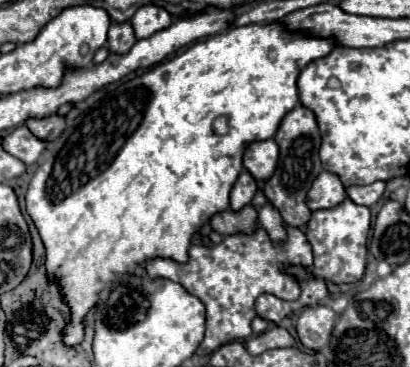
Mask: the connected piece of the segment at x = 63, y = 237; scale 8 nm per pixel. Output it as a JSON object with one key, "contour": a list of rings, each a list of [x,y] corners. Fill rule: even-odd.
{"contour":[[[267,23],[267,25],[245,25],[245,27],[235,27],[229,29],[227,33],[217,33],[213,37],[209,37],[203,43],[195,43],[193,47],[189,47],[187,51],[183,51],[181,55],[169,59],[167,63],[161,63],[157,67],[153,67],[151,71],[147,71],[141,77],[135,77],[119,87],[111,87],[103,99],[99,99],[89,111],[81,113],[75,119],[75,125],[71,129],[67,129],[63,133],[63,137],[59,141],[55,141],[53,145],[49,145],[49,149],[45,151],[45,161],[43,165],[37,169],[37,173],[33,175],[29,189],[27,189],[27,213],[33,219],[43,247],[45,247],[45,269],[47,269],[47,279],[51,283],[57,283],[59,293],[63,303],[69,307],[69,321],[61,331],[63,343],[67,347],[77,347],[81,345],[83,337],[85,337],[85,317],[87,313],[97,307],[101,303],[101,291],[105,291],[105,287],[113,289],[117,275],[133,275],[139,267],[143,267],[147,261],[151,259],[173,259],[177,263],[187,263],[189,261],[189,249],[191,249],[191,239],[201,231],[201,227],[217,213],[229,209],[229,193],[231,187],[235,183],[235,179],[239,177],[241,169],[243,169],[243,151],[249,143],[253,141],[263,141],[263,139],[271,139],[283,119],[283,115],[287,111],[291,111],[297,103],[299,103],[299,95],[297,95],[297,77],[301,73],[301,69],[315,59],[325,57],[331,49],[335,47],[333,39],[315,39],[315,37],[307,37],[303,33],[287,33],[283,25],[279,23]],[[223,121],[225,127],[217,129],[215,123]]]}

